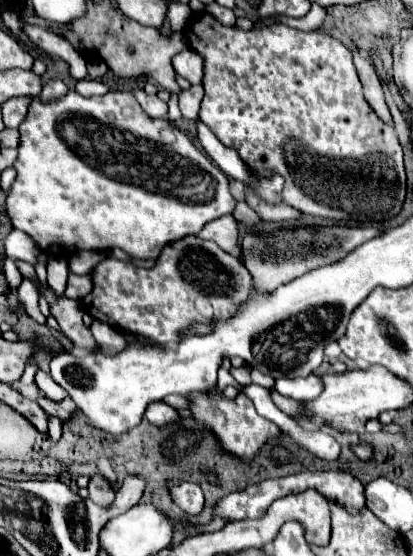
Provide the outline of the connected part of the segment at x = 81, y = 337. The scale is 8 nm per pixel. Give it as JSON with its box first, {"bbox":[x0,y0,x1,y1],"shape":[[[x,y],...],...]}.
{"bbox":[44,290,98,350],"shape":[[[50,290],[44,292],[46,300],[50,304],[50,314],[56,318],[60,330],[74,342],[74,346],[82,346],[82,348],[90,348],[90,350],[98,350],[98,346],[94,344],[94,338],[90,334],[90,330],[84,326],[82,322],[82,308],[78,306],[78,300],[70,300],[66,296],[56,298]]]}

